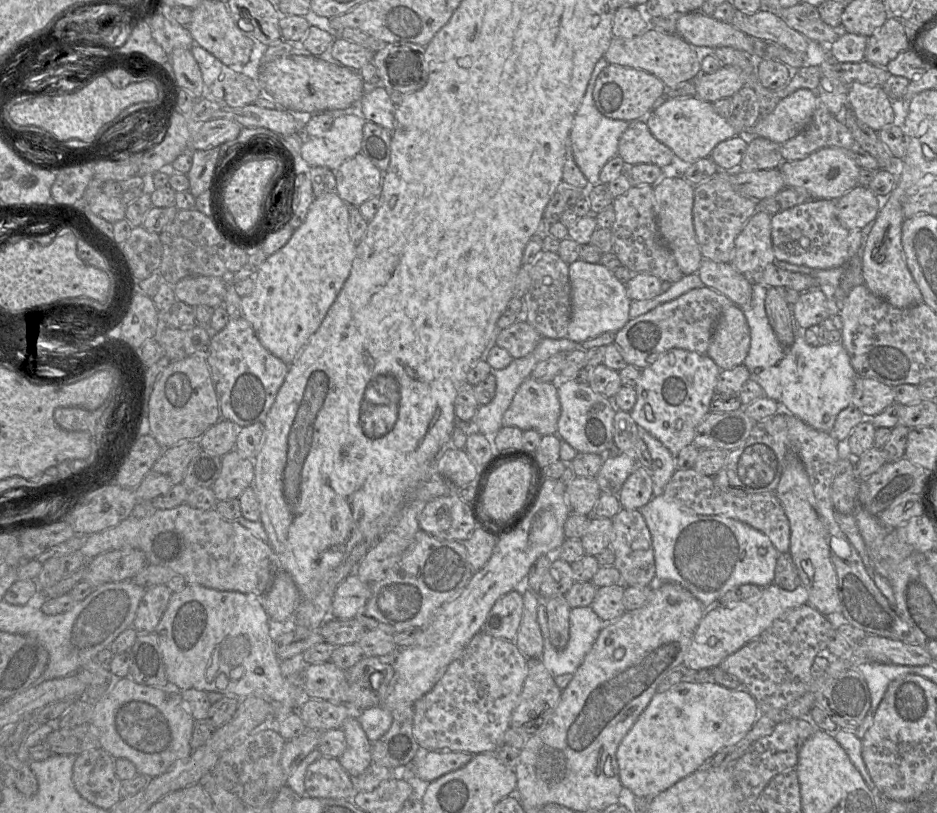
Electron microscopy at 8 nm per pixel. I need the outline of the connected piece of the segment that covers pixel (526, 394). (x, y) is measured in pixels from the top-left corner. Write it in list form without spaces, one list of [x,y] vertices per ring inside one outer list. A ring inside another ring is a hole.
[[[529,377],[519,386],[504,413],[503,426],[553,435],[557,434],[560,413],[557,383],[539,382]]]

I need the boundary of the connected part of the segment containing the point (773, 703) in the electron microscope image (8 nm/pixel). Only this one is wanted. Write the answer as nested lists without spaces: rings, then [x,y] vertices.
[[[807,603],[785,612],[764,633],[726,657],[718,667],[738,678],[755,699],[759,714],[765,714],[770,710],[785,707],[811,688],[813,678],[811,666],[819,652],[827,649],[830,632],[833,629],[828,618]]]

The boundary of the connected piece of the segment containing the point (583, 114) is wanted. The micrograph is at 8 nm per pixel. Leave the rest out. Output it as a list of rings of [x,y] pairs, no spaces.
[[[602,57],[596,63],[591,74],[586,93],[575,114],[573,126],[570,132],[570,145],[573,158],[590,184],[600,183],[599,176],[604,165],[614,156],[618,155],[618,145],[622,134],[632,122],[615,120],[602,115],[597,109],[593,91],[597,77],[610,63]]]

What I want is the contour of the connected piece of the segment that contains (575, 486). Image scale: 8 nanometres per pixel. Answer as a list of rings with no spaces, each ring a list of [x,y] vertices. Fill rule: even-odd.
[[[576,476],[566,487],[570,514],[592,516],[601,495],[601,489],[594,477]]]

